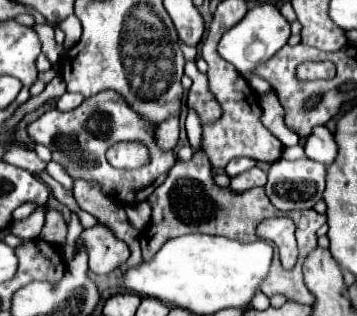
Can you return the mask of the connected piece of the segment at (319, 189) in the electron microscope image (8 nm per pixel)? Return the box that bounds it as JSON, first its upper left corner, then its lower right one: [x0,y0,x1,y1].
[266,157,326,211]

